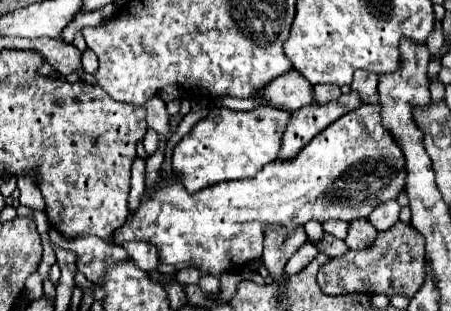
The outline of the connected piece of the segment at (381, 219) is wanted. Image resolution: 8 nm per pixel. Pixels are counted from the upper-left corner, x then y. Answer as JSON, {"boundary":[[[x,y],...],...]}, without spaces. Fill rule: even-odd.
{"boundary":[[[389,200],[389,202],[377,206],[377,210],[373,208],[373,212],[371,212],[371,216],[369,216],[367,220],[369,220],[377,230],[385,230],[385,228],[393,226],[393,222],[399,220],[399,210],[401,210],[401,206],[399,206],[395,200]]]}

